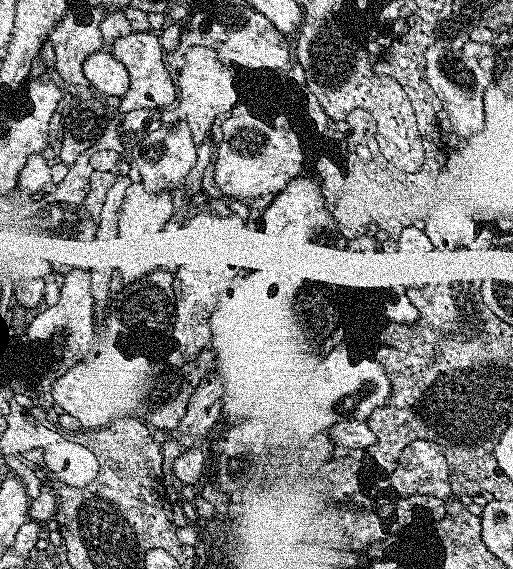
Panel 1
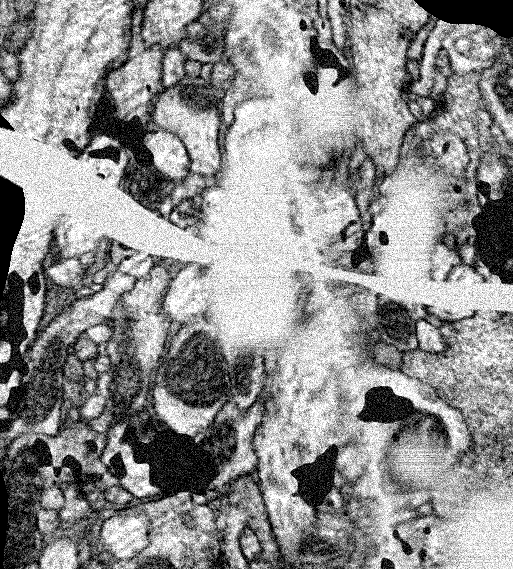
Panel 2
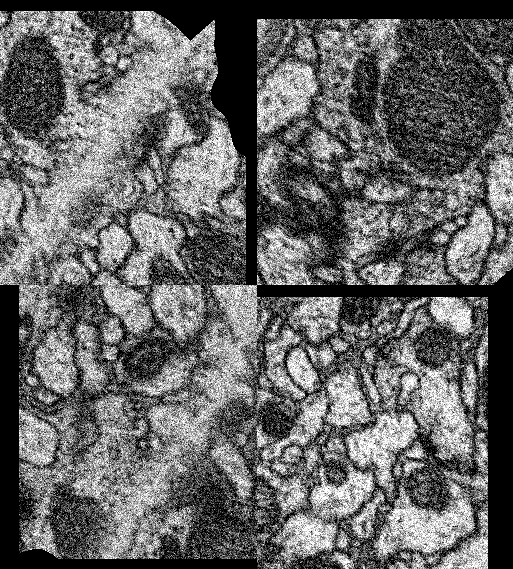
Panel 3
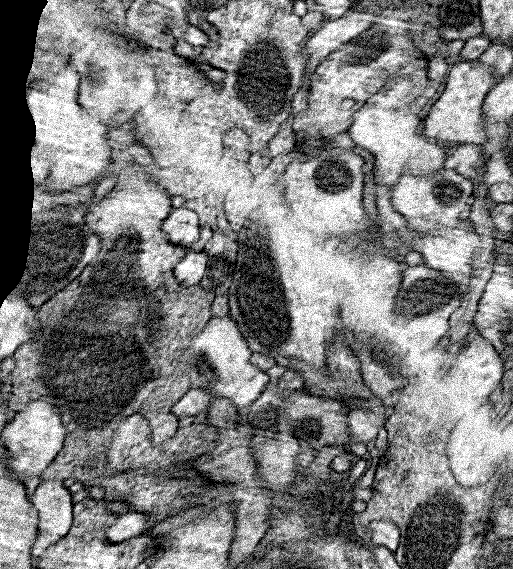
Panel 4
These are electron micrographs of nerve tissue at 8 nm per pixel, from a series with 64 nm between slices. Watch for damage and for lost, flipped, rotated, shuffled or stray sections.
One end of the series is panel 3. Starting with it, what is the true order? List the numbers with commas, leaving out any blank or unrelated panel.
3, 4, 1, 2

